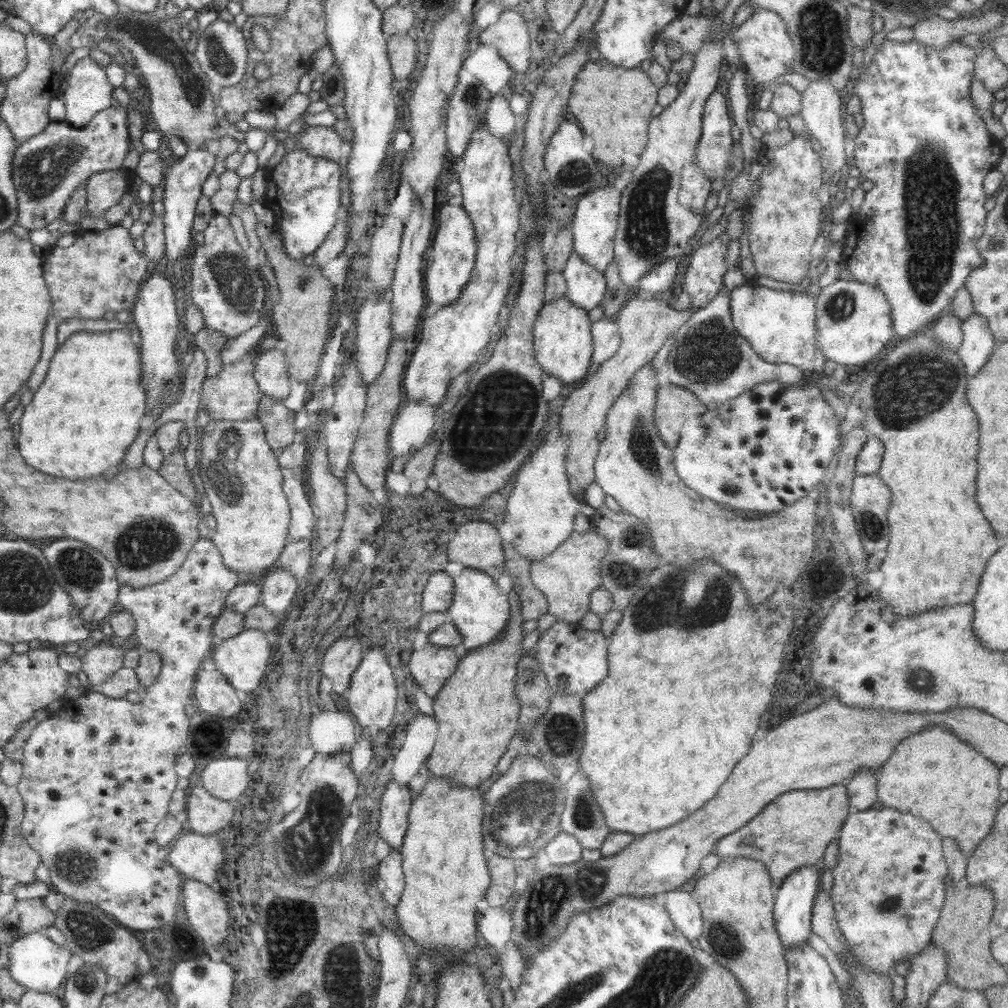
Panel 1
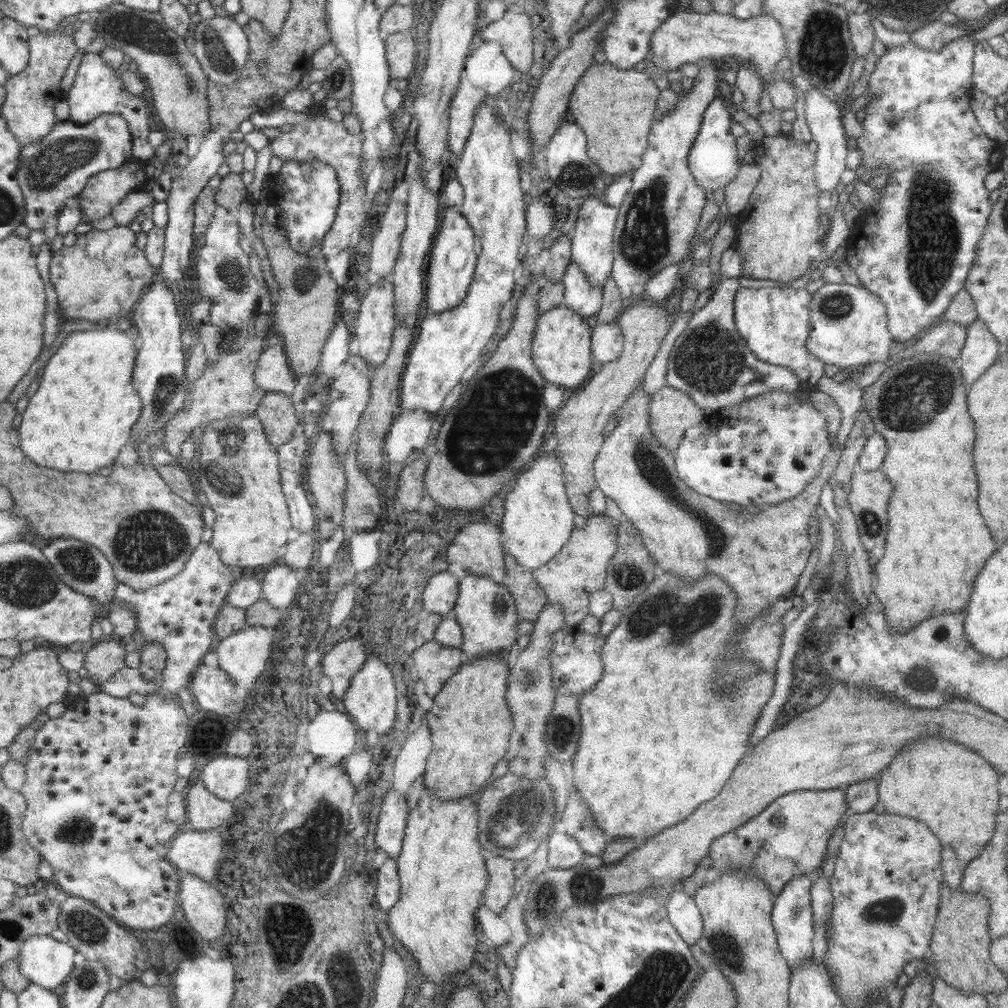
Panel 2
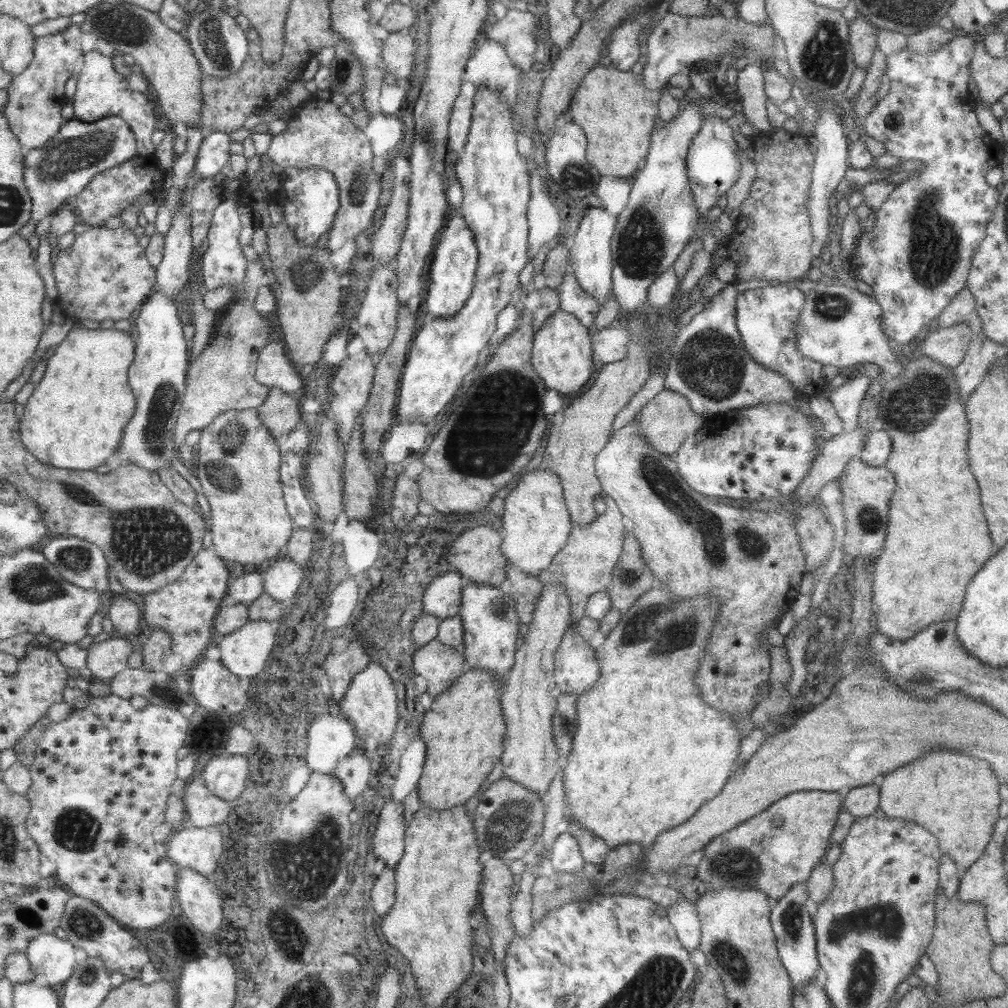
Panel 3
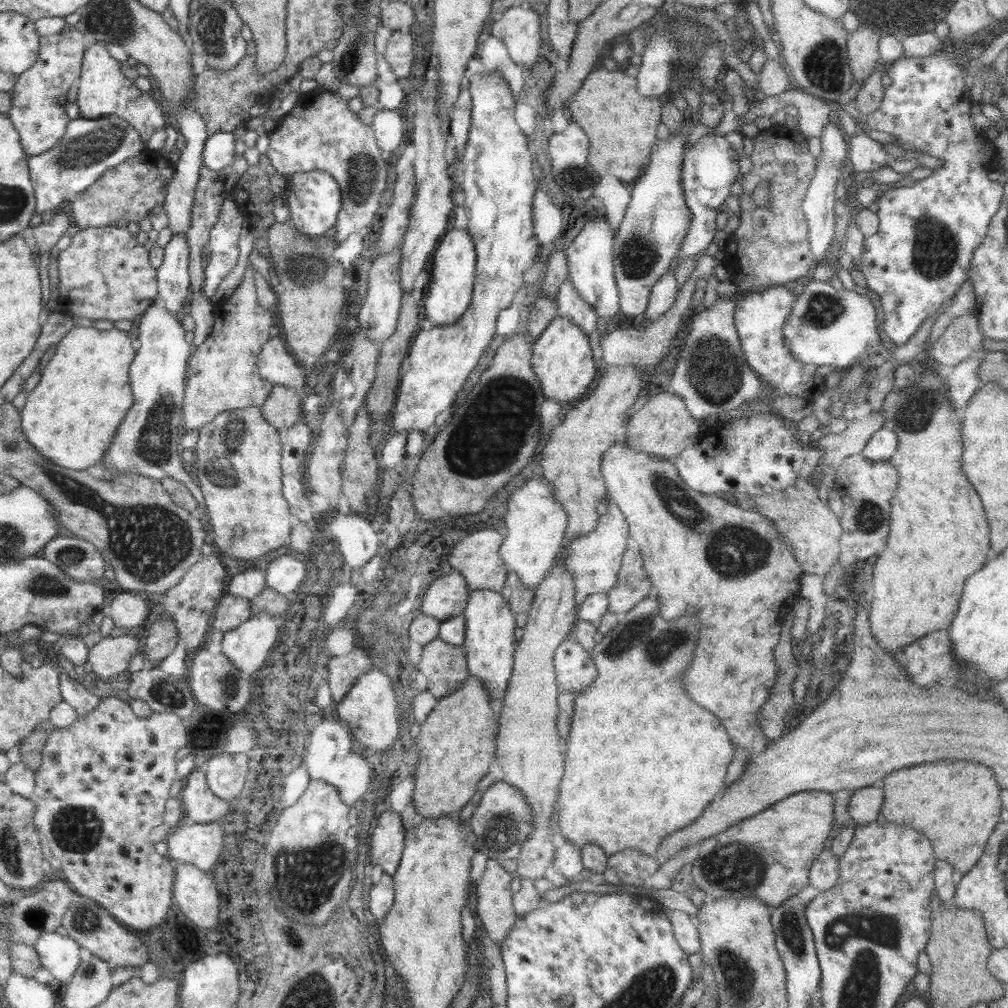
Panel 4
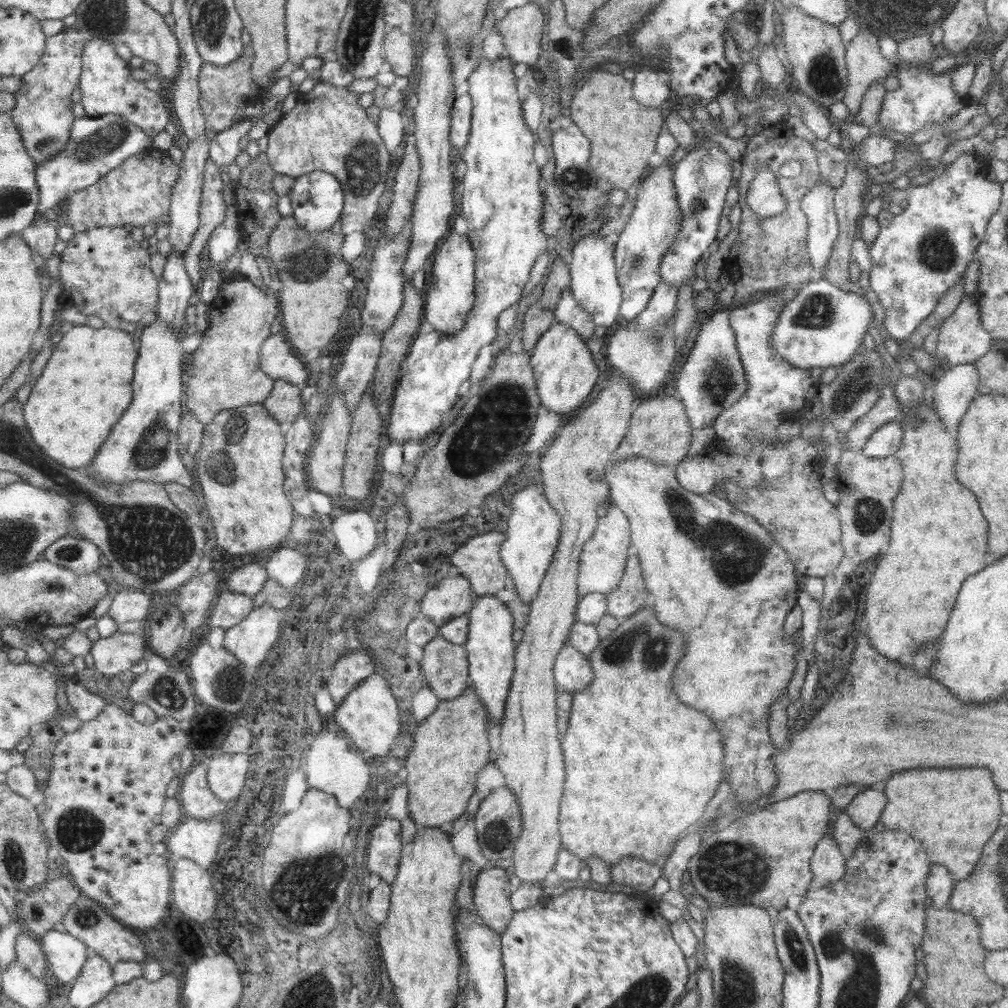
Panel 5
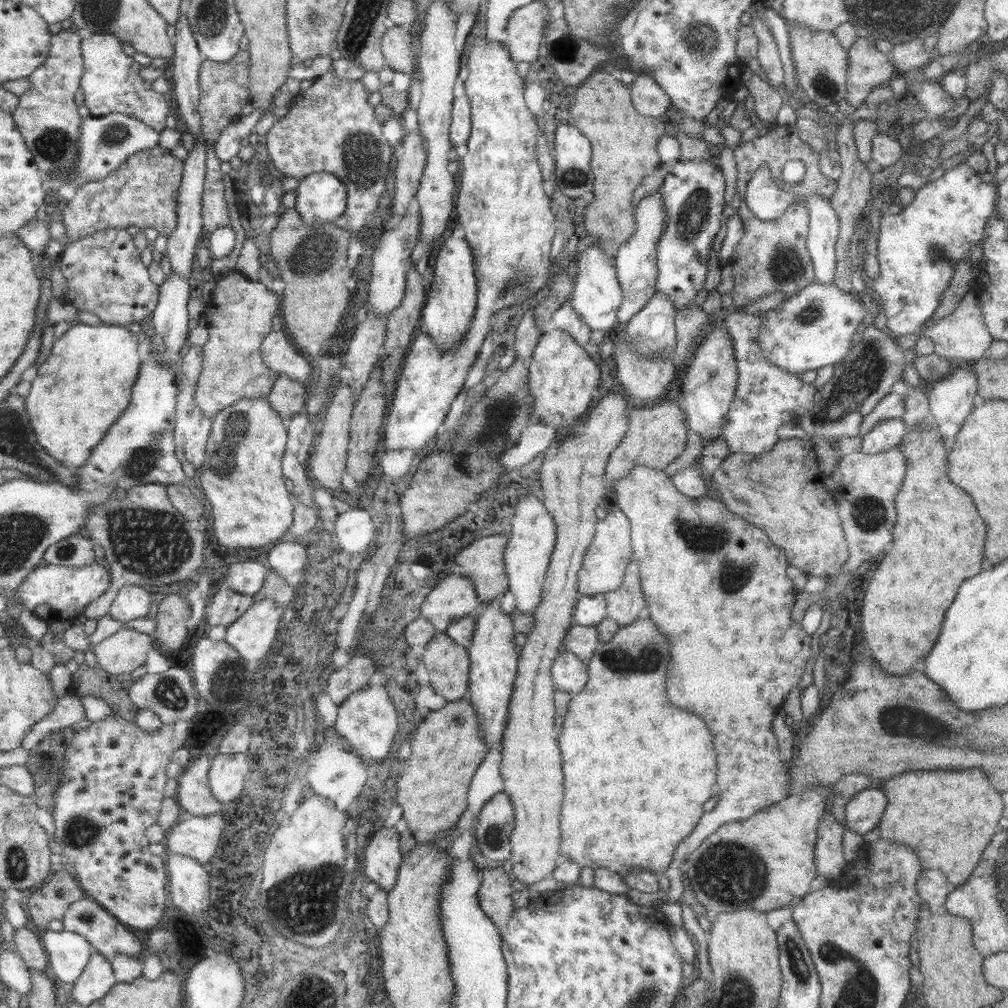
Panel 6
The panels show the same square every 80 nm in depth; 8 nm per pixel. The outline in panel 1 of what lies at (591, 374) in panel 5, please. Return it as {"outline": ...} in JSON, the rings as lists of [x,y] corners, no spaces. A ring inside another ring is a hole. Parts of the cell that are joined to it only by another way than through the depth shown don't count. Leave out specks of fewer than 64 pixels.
{"outline":[[[566,296],[545,302],[533,328],[534,358],[545,373],[557,376],[564,384],[574,384],[589,375],[593,356],[593,336],[588,311],[578,308]]]}

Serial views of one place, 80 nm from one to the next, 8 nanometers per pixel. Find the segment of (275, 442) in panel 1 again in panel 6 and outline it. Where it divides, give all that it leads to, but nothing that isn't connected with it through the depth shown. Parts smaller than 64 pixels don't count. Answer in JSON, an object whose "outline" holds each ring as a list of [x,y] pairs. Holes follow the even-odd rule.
{"outline":[[[285,374],[279,375],[266,397],[270,406],[285,421],[298,414],[302,409],[310,407],[308,387],[305,382],[292,380]]]}

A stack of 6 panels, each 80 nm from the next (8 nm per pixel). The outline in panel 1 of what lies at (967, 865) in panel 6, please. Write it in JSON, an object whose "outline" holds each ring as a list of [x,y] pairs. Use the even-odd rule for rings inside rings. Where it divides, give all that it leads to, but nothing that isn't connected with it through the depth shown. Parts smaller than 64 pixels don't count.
{"outline":[[[944,726],[910,735],[899,741],[897,748],[896,754],[875,770],[878,800],[884,807],[927,820],[941,838],[954,839],[970,856],[993,829],[1000,806],[1000,768]]]}

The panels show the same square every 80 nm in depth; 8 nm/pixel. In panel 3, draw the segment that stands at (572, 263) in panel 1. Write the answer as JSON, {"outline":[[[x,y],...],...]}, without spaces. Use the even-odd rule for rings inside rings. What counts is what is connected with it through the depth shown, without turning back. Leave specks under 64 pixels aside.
{"outline":[[[572,272],[563,276],[562,284],[558,287],[559,299],[562,310],[576,316],[576,320],[590,330],[595,324],[599,311],[599,302],[592,298],[581,286]]]}

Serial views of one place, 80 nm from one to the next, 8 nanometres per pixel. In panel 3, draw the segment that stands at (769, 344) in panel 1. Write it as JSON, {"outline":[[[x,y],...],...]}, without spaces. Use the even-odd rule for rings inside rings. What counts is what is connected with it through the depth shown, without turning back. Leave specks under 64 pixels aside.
{"outline":[[[780,284],[778,286],[757,288],[756,290],[749,289],[737,293],[735,317],[745,349],[751,354],[753,360],[763,367],[783,374],[799,395],[811,397],[822,394],[829,380],[822,375],[822,365],[807,359],[797,347],[797,334],[794,329],[798,327],[798,319],[804,303],[805,293],[798,288],[788,288],[786,285]]]}

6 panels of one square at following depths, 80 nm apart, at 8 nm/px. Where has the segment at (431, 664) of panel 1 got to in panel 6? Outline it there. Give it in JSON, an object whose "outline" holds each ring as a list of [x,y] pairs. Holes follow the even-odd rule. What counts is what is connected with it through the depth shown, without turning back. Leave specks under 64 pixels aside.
{"outline":[[[435,631],[432,640],[425,646],[422,661],[430,675],[430,687],[447,701],[459,701],[469,692],[470,658],[468,650],[456,644],[445,632]]]}

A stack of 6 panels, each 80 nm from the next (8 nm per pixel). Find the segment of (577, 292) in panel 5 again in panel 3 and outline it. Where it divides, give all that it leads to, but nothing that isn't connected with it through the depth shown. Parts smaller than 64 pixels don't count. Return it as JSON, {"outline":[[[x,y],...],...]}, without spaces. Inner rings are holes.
{"outline":[[[590,207],[581,218],[574,242],[568,246],[570,272],[576,275],[580,286],[602,306],[614,290],[612,280],[612,247],[611,238],[615,231],[617,218],[602,207]]]}

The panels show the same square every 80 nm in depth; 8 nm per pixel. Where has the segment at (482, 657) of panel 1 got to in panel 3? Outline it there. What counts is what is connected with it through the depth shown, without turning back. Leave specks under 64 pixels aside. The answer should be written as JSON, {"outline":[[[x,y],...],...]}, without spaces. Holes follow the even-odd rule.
{"outline":[[[468,667],[462,676],[453,680],[450,688],[434,697],[430,710],[424,712],[419,725],[419,736],[427,749],[424,769],[417,784],[417,792],[423,806],[444,810],[456,805],[465,805],[485,787],[486,777],[502,756],[503,740],[507,731],[498,696],[500,681],[498,677],[491,675],[491,672]]]}

